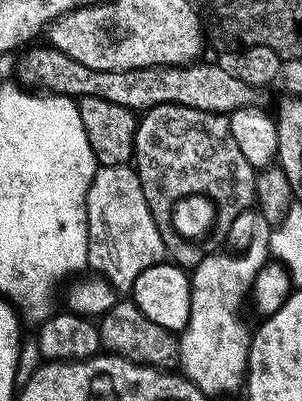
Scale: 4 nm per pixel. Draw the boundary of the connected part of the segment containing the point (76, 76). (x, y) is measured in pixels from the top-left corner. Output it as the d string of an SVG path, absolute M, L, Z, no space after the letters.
M29 47L23 53L25 56L20 60L19 79L30 84L42 84L46 87L43 89L57 96L106 98L106 102L118 102L118 106L133 110L147 110L159 104L181 104L194 110L221 114L261 103L261 89L251 88L238 79L235 71L228 69L227 72L220 64L155 64L152 68L131 68L125 72L90 70L90 66L74 62L74 58L62 54L54 47L43 47Z

